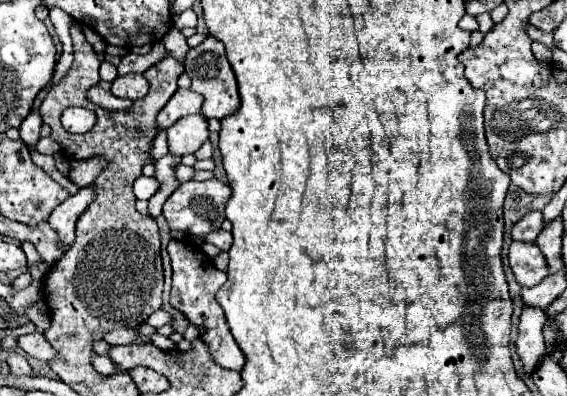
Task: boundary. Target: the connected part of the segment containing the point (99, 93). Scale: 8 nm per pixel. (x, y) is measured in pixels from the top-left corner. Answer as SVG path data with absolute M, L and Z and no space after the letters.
M100 82L98 86L92 86L92 88L88 90L88 100L94 102L96 106L106 108L106 110L126 110L126 108L132 106L130 100L112 96L108 82Z

